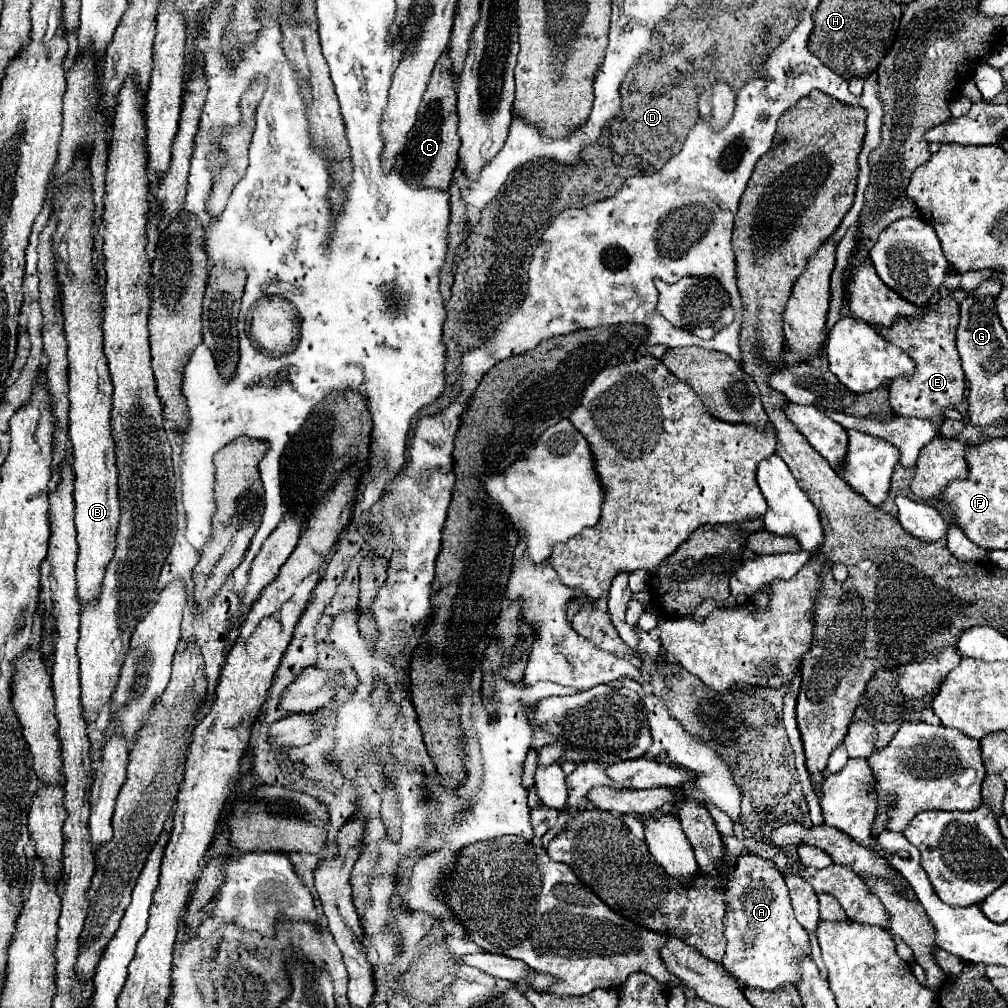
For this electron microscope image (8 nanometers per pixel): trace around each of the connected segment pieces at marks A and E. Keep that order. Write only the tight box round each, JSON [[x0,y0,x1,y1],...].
[[722,854,810,990],[880,298,966,424]]

